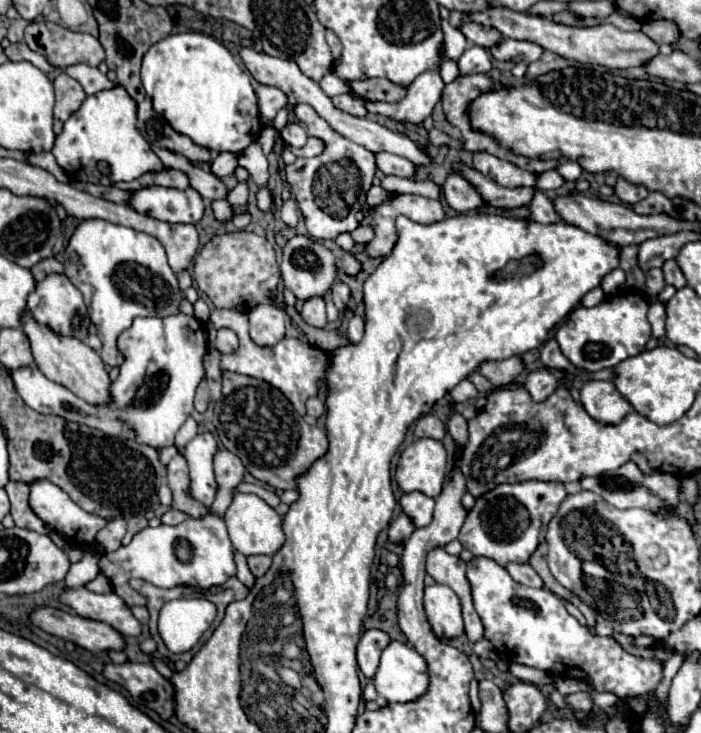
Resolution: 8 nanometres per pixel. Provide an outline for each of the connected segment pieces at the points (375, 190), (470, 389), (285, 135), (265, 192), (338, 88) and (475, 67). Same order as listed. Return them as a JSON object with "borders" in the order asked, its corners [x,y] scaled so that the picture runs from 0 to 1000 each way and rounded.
{"borders":[[[[532,254],[532,256],[526,259],[526,265],[524,265],[524,278],[526,278],[526,281],[544,281],[544,278],[555,276],[561,267],[563,267],[563,265],[546,259],[544,254]]],[[[660,518],[646,529],[646,546],[649,548],[666,548],[666,546],[672,546],[678,540],[680,540],[680,532],[669,518]]],[[[409,166],[407,175],[401,177],[401,188],[415,196],[415,199],[432,199],[435,191],[438,191],[438,180],[435,180],[435,172],[427,169],[427,166]]],[[[375,256],[367,262],[367,281],[372,289],[384,292],[387,289],[387,278],[389,278],[389,267],[387,267],[387,259],[384,256]]],[[[466,98],[466,101],[464,101],[461,106],[458,106],[455,117],[461,120],[461,126],[464,126],[466,131],[481,131],[481,128],[492,128],[492,126],[498,126],[498,123],[501,123],[495,112],[489,112],[486,106],[481,106],[481,104],[478,104],[478,101],[472,101],[472,98]]],[[[672,60],[672,65],[666,65],[663,74],[655,79],[652,90],[655,90],[655,98],[660,104],[698,98],[700,95],[700,76],[698,76],[698,71],[692,65]]]]}

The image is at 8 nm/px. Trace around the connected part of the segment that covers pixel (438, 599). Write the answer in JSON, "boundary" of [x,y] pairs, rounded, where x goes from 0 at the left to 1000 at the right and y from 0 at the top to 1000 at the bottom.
{"boundary":[[[635,797],[606,799],[606,835],[618,862],[626,870],[652,870],[660,865],[658,824],[652,810]]]}

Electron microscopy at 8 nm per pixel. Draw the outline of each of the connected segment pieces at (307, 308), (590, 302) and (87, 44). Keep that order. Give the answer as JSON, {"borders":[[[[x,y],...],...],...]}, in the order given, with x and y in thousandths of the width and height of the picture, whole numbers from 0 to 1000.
{"borders":[[[[441,407],[441,412],[435,412],[429,434],[447,445],[447,447],[464,447],[466,434],[464,434],[464,409],[461,407]]],[[[846,393],[846,396],[840,396],[840,398],[832,404],[832,409],[829,409],[829,417],[835,417],[835,420],[852,417],[852,415],[857,415],[857,412],[860,412],[860,407],[863,407],[860,396],[857,396],[857,393]]],[[[44,30],[36,38],[36,57],[47,71],[56,71],[78,93],[101,87],[141,90],[150,82],[150,68],[138,52],[118,44],[101,44],[76,30]]]]}

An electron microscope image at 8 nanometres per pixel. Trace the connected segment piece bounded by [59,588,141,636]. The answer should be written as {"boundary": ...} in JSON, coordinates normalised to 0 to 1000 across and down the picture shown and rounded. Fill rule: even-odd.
{"boundary":[[[96,802],[87,808],[84,819],[118,843],[153,849],[175,868],[198,868],[201,862],[201,851],[193,846],[184,827],[161,808],[138,810],[124,802]]]}

